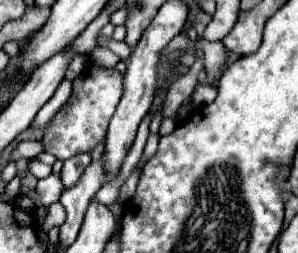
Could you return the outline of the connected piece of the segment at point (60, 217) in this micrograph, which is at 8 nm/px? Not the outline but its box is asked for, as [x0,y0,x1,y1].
[41,203,65,237]

